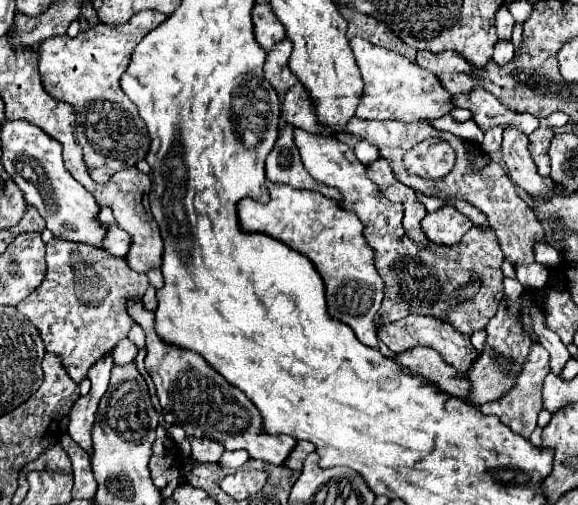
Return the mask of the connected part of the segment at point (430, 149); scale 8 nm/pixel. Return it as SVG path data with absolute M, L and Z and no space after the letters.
M425 139L407 151L403 163L412 175L439 179L449 175L455 165L455 151L443 139Z

